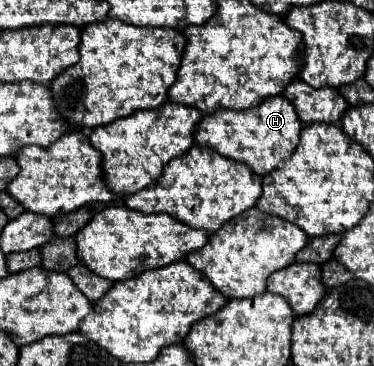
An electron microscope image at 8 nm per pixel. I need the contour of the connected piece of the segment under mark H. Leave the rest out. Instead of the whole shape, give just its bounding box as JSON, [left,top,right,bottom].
[194,96,300,176]

